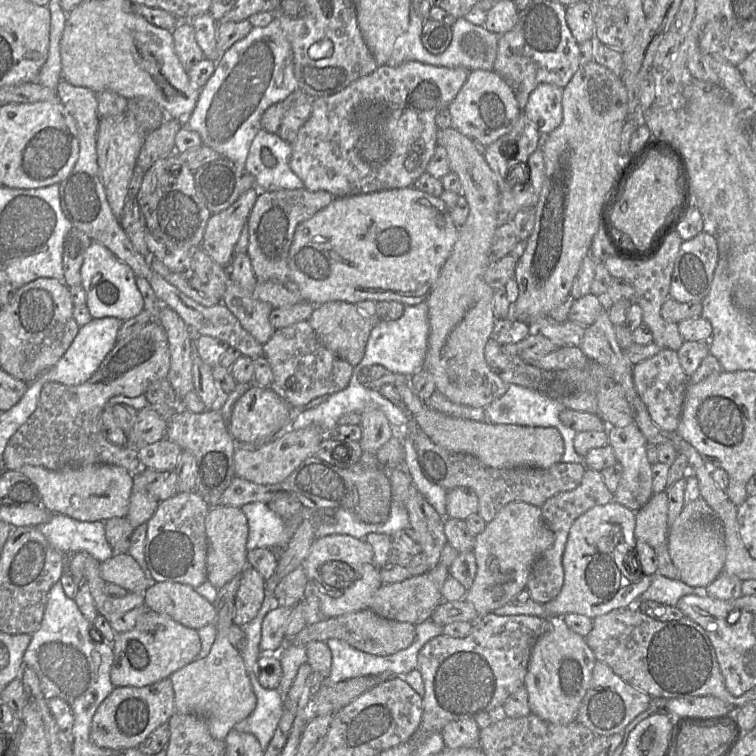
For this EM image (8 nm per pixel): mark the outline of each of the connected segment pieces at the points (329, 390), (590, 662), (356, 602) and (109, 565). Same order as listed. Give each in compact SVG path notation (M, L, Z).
M308 321L275 330L264 345L263 352L263 357L273 371L272 386L284 392L291 408L301 407L317 397L339 392L352 379L354 366L327 350Z
M549 618L552 620L551 630L540 636L533 646L525 677L531 712L557 725L577 721L579 707L591 684L596 663L595 655L585 638L570 630L562 618Z
M346 534L317 538L302 567L312 593L319 599L325 618L368 608L372 596L383 585L380 577L381 567L375 562L372 546L364 538L358 539Z
M127 552L115 553L100 565L106 583L115 583L128 592L140 593L149 588L149 580L139 563Z

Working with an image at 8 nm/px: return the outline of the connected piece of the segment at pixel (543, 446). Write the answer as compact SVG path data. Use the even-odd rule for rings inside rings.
M409 380L396 381L394 386L416 424L435 444L445 449L471 454L486 466L499 469L549 468L561 461L564 444L559 431L555 428L493 424L452 417L426 406L412 390Z

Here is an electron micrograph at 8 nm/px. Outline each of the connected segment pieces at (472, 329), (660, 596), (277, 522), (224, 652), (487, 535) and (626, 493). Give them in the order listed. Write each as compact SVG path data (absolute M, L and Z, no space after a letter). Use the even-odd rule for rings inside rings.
M453 127L439 129L437 144L446 149L450 169L459 177L469 214L459 228L457 241L441 269L433 292L426 299L430 330L422 368L432 375L436 391L452 402L485 408L503 396L509 387L490 369L484 355L496 321L493 313L495 290L485 282L484 273L491 264L492 241L502 222L499 189L494 173L470 137Z
M658 573L652 575L649 588L640 596L638 601L655 601L669 606L676 606L677 602L686 595L705 595L705 589L697 589L672 580Z
M263 502L249 503L240 509L248 520L247 551L257 548L285 548L309 512L304 507L300 514L286 522Z
M238 574L226 583L219 589L216 600L212 603L217 611L216 638L209 654L170 676L175 694L176 712L202 717L212 737L222 741L226 739L234 726L247 718L256 707L256 696L246 671L244 659L228 638L230 628L234 624L235 597L240 579L241 574Z
M520 501L508 503L475 537L477 571L463 599L474 606L479 617L506 605L526 589L533 564L553 542L554 534L546 525L540 507Z
M635 423L625 427L607 427L609 445L613 447L617 462L622 466L622 477L614 493L614 500L633 512L644 507L654 494L652 464L647 458L648 442Z

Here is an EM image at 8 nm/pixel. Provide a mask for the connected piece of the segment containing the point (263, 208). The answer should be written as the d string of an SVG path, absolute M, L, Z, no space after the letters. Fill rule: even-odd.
M304 187L259 193L246 223L249 232L247 254L251 260L257 282L277 280L283 283L290 283L288 256L297 226L327 207L333 199L333 195L327 191L310 191Z

